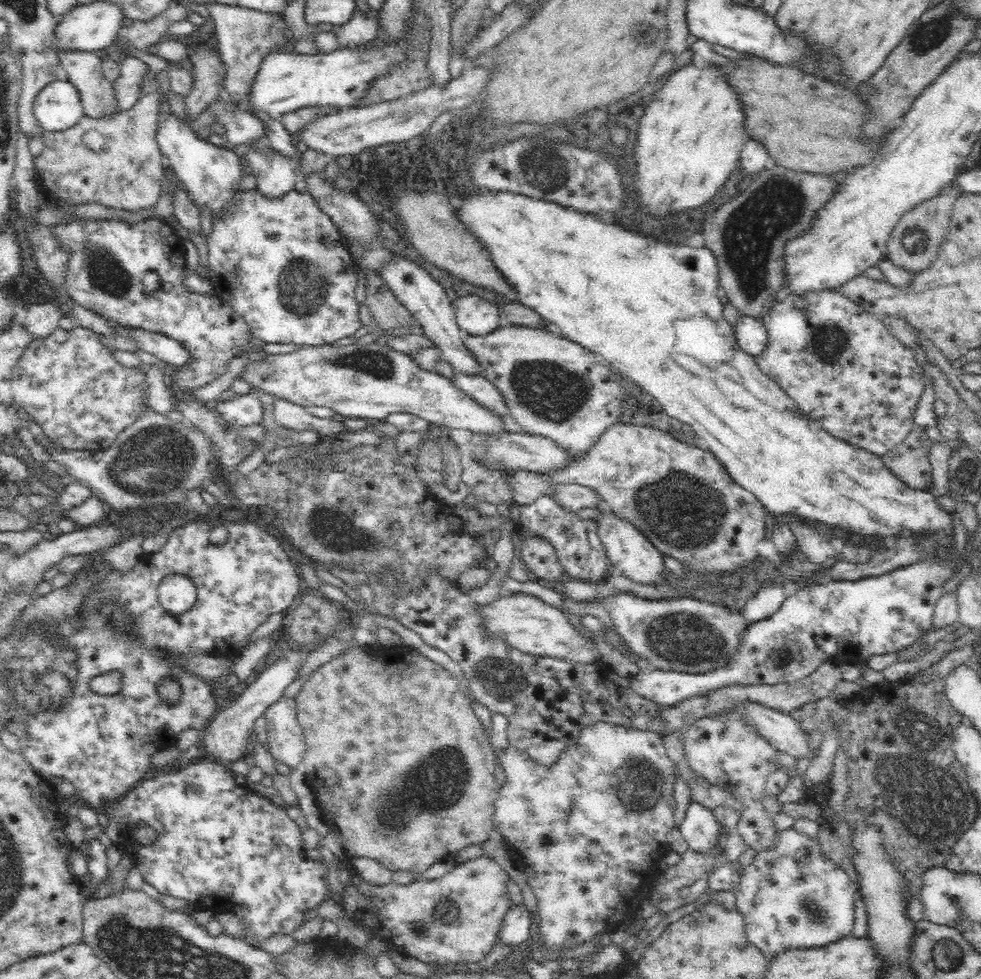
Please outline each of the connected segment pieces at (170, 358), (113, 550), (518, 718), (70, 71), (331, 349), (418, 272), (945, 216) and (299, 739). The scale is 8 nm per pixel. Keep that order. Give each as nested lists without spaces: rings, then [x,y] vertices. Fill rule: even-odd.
[[[136,332],[132,337],[138,341],[140,348],[154,354],[165,363],[184,367],[191,362],[190,346],[164,334]]]
[[[144,533],[135,534],[121,543],[102,551],[102,558],[111,562],[114,571],[120,575],[128,574],[138,564],[143,555],[142,541]]]
[[[436,575],[429,576],[422,594],[402,595],[396,601],[395,613],[401,624],[417,632],[426,644],[446,652],[459,663],[476,700],[482,706],[486,706],[492,715],[502,714],[508,719],[506,736],[513,750],[527,753],[533,760],[548,765],[554,763],[558,754],[578,737],[580,730],[594,722],[635,725],[640,730],[658,730],[665,736],[683,732],[692,721],[706,714],[734,710],[748,703],[790,715],[794,711],[802,711],[806,703],[828,697],[843,680],[843,666],[834,664],[836,657],[830,657],[814,672],[794,682],[732,682],[706,694],[694,694],[672,706],[660,707],[628,691],[623,681],[604,666],[574,665],[514,648],[505,638],[489,631],[483,608],[472,602],[468,593]]]
[[[66,48],[59,51],[62,70],[79,90],[84,112],[88,116],[116,113],[112,82],[102,73],[100,53],[94,50]]]
[[[336,342],[302,344],[292,352],[264,353],[262,360],[246,364],[238,379],[248,382],[252,390],[262,390],[276,399],[304,407],[329,407],[341,418],[353,417],[379,423],[391,414],[406,413],[450,430],[470,430],[474,435],[510,433],[500,415],[492,413],[472,395],[460,390],[452,380],[428,373],[420,369],[408,353],[376,342],[346,346]]]
[[[406,258],[392,263],[392,266],[384,270],[382,276],[384,281],[390,285],[398,301],[410,311],[412,324],[422,327],[423,336],[441,350],[441,360],[448,362],[455,374],[466,377],[482,375],[486,377],[480,363],[463,344],[463,333],[459,329],[453,300],[450,300],[452,294],[448,292],[448,287],[442,288],[430,274]]]
[[[954,178],[940,194],[919,202],[913,209],[905,212],[893,228],[893,237],[887,246],[887,258],[902,271],[924,271],[936,259],[939,246],[949,231],[955,202],[962,194],[962,187],[957,178]]]
[[[281,698],[265,712],[266,744],[276,763],[296,770],[304,762],[306,742],[303,728],[296,720],[294,698]]]

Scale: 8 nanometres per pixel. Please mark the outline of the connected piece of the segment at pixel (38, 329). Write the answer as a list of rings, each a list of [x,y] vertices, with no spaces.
[[[38,302],[30,304],[25,326],[30,333],[38,337],[49,336],[59,328],[59,322],[64,317],[57,302]]]

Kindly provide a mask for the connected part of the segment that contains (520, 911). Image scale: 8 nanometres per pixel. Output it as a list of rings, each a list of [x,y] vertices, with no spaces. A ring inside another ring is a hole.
[[[512,902],[510,910],[506,913],[501,926],[500,940],[512,945],[524,942],[531,938],[530,926],[532,926],[533,913],[528,910],[526,904],[515,904]]]

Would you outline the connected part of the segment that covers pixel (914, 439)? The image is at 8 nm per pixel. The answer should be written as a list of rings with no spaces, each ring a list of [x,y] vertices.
[[[915,428],[901,445],[881,456],[882,463],[908,487],[924,491],[933,480],[928,460],[932,444],[926,431]]]

